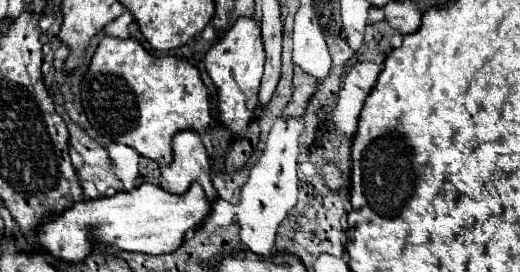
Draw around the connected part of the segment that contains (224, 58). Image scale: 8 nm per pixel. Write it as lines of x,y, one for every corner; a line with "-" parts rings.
256,16
252,18
236,18
234,26
224,30
220,38
212,44
204,58
206,70
212,78
212,82
218,88
220,98
220,120
226,128
232,130
232,134
238,138
246,132
254,110
256,110
256,94
260,88
260,78
264,72
264,42
260,34
260,22

